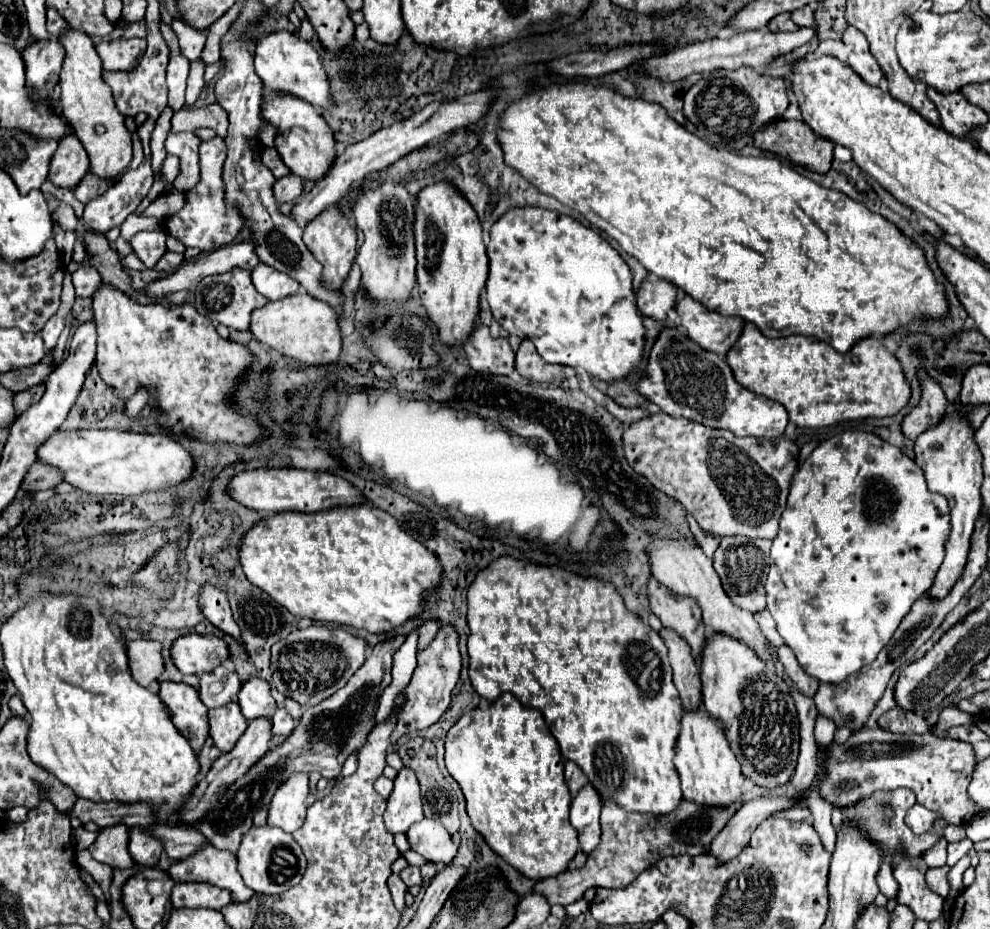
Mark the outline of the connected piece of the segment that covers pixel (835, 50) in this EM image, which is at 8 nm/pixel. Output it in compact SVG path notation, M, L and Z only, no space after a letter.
M827 39L820 41L818 49L805 58L813 60L813 58L819 58L821 55L830 55L847 64L850 52L849 47L845 46L841 40Z

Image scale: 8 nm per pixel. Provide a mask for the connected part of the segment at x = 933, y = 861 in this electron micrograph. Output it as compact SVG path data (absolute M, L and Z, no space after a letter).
M939 838L937 844L933 848L929 848L925 854L923 854L925 862L929 868L937 868L937 866L945 866L945 858L947 858L947 840L945 838Z

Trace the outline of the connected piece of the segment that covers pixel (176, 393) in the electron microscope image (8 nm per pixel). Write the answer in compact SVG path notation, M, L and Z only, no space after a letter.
M101 282L97 292L93 292L93 322L97 328L97 366L101 378L115 388L115 394L123 400L131 398L135 390L145 384L149 388L147 408L161 408L167 416L165 428L175 428L175 432L187 432L201 442L231 442L231 444L251 444L263 440L267 430L257 426L253 416L243 416L229 406L231 392L235 390L237 378L243 376L247 364L253 360L251 352L225 340L217 334L215 326L201 316L191 304L163 308L159 304L139 306L115 286Z

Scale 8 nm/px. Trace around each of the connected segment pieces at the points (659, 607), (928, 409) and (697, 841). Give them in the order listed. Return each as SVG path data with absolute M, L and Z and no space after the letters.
M653 576L647 582L647 596L651 612L659 616L663 626L685 638L693 650L693 656L699 660L705 646L705 626L701 626L701 608L697 602L669 592L669 588L661 586Z
M925 358L921 360L921 368L917 370L917 378L921 382L921 400L919 404L903 418L903 434L909 440L915 440L923 430L935 426L947 412L947 398L943 388L927 374Z
M605 802L601 810L601 842L589 852L583 868L567 868L565 872L545 878L535 886L535 892L547 896L549 904L573 904L583 898L589 888L623 888L635 880L643 870L653 866L659 858L679 856L679 854L705 854L713 838L725 828L725 822L737 810L701 810L697 802L681 802L673 814L665 818L653 818L649 814L629 814L613 802Z

